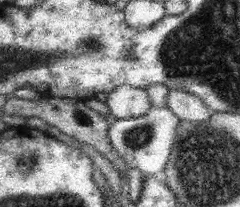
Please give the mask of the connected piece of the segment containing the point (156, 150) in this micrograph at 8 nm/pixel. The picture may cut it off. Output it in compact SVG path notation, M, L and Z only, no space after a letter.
M151 107L149 114L133 119L119 119L111 127L109 137L113 149L125 159L129 167L139 170L143 175L155 175L165 171L171 157L175 140L178 139L178 126L181 120L169 107Z

